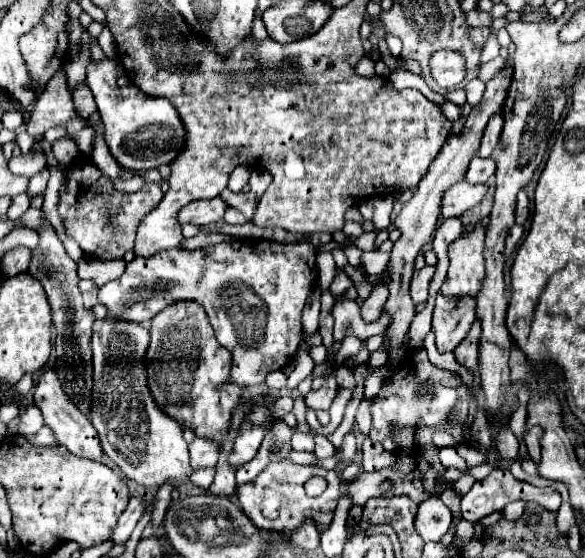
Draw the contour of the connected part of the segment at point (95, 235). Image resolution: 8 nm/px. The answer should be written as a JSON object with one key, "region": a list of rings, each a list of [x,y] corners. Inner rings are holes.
{"region":[[[92,165],[92,181],[88,181],[88,187],[82,187],[78,181],[78,171],[72,171],[68,177],[68,193],[60,197],[60,217],[66,227],[66,235],[76,239],[84,253],[98,257],[100,261],[106,259],[122,259],[122,255],[132,249],[134,245],[134,233],[142,217],[152,211],[152,207],[158,205],[162,199],[162,189],[158,183],[146,183],[144,189],[136,193],[122,193],[112,189],[110,177],[96,171]]]}

